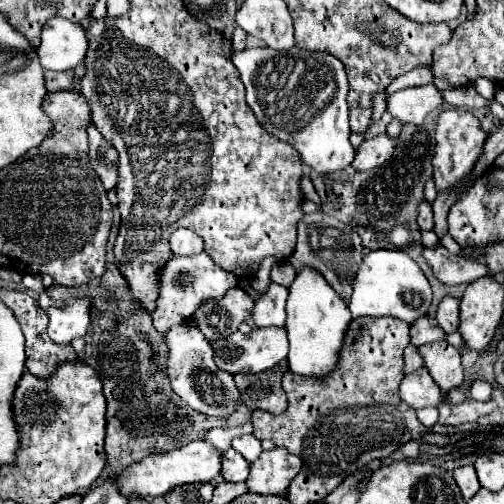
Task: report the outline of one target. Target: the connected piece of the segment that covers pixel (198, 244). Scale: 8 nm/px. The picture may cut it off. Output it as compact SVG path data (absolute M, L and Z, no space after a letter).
M177 229L169 237L169 247L175 255L197 255L203 251L203 241L191 229Z

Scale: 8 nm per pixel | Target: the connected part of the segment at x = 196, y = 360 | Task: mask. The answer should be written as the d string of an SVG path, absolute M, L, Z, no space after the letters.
M177 325L167 335L165 341L169 345L169 379L173 391L195 411L211 415L211 417L225 417L237 411L239 403L239 389L233 381L233 375L221 371L213 361L213 349L207 343L205 335L193 325Z

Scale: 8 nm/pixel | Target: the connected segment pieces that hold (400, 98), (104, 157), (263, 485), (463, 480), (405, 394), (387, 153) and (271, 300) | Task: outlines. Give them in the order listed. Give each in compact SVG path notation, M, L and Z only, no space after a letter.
M433 83L403 89L387 97L387 111L401 123L413 123L413 125L421 125L427 113L439 109L441 105L443 105L441 93Z
M93 123L87 127L87 135L89 135L89 163L101 177L105 191L111 191L117 185L117 159L119 159L117 149L113 149L113 145L109 145L109 141L103 139L103 135L97 131Z
M275 447L273 451L263 451L257 461L249 467L249 477L245 479L245 485L249 485L249 493L259 495L285 495L291 479L301 471L301 459L297 455L291 455L287 449Z
M473 465L457 467L457 469L453 471L453 477L455 477L455 481L457 481L457 485L459 485L459 489L461 489L465 501L469 501L469 499L471 499L471 497L481 489Z
M421 367L421 369L403 377L399 395L413 409L437 407L443 401L441 387L433 381L433 377L429 375L429 371L425 367Z
M385 133L365 139L359 147L355 147L355 159L353 159L351 167L355 171L369 171L377 165L383 165L385 161L389 161L393 157L395 143L397 143L397 139L391 139Z
M271 283L269 291L263 293L253 307L253 321L257 327L283 327L285 325L285 301L287 287Z

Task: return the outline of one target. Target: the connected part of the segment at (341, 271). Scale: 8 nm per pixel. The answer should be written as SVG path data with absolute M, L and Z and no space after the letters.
M317 211L317 213L305 215L301 219L297 249L293 253L293 259L289 259L289 261L297 271L301 271L303 267L317 269L325 277L325 281L339 293L339 297L345 303L349 303L349 293L353 293L351 281L357 275L363 255L365 255L365 247L361 243L361 237L349 225Z

